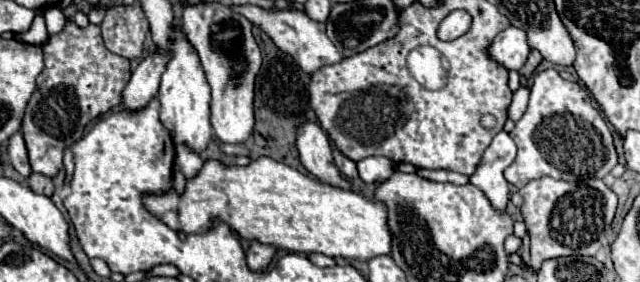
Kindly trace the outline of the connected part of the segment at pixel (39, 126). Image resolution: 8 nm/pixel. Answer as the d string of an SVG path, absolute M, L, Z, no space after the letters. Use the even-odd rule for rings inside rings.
M67 19L65 29L43 43L45 69L37 75L37 89L23 117L23 139L31 169L55 177L63 167L63 151L81 139L85 127L121 103L121 91L131 77L129 59L111 53L101 39L99 25L77 27Z

